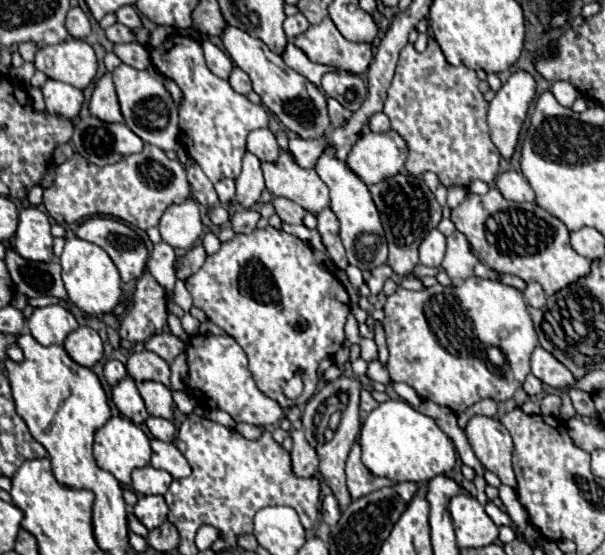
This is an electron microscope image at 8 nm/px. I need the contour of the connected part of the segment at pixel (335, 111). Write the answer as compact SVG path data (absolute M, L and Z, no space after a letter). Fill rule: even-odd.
M329 98L327 102L329 102L329 118L333 120L333 126L345 124L345 120L349 120L351 112L349 112L347 108L343 108L343 106L341 106L337 100L333 100L333 98Z

